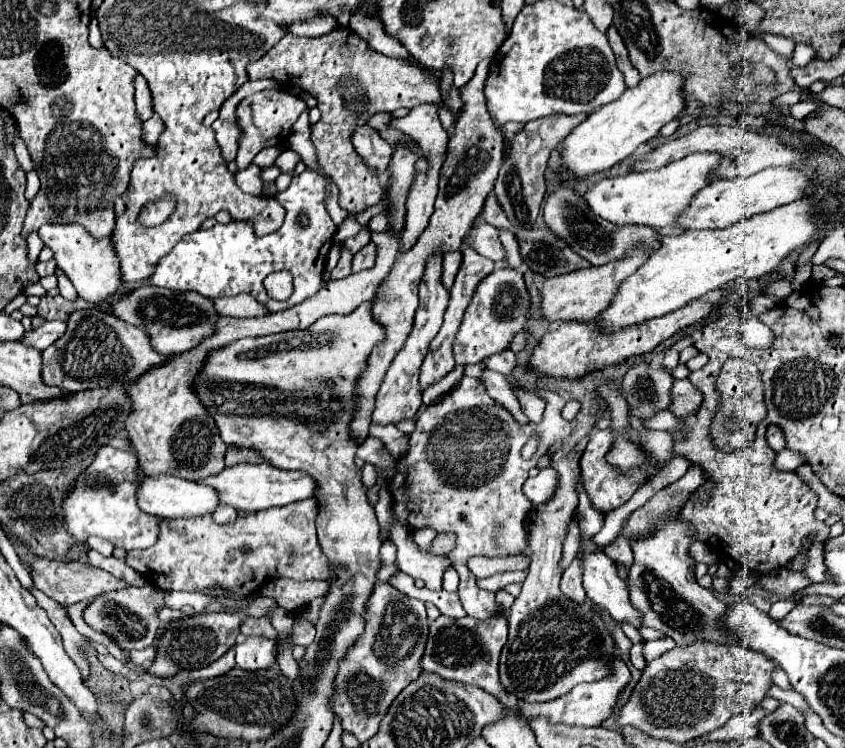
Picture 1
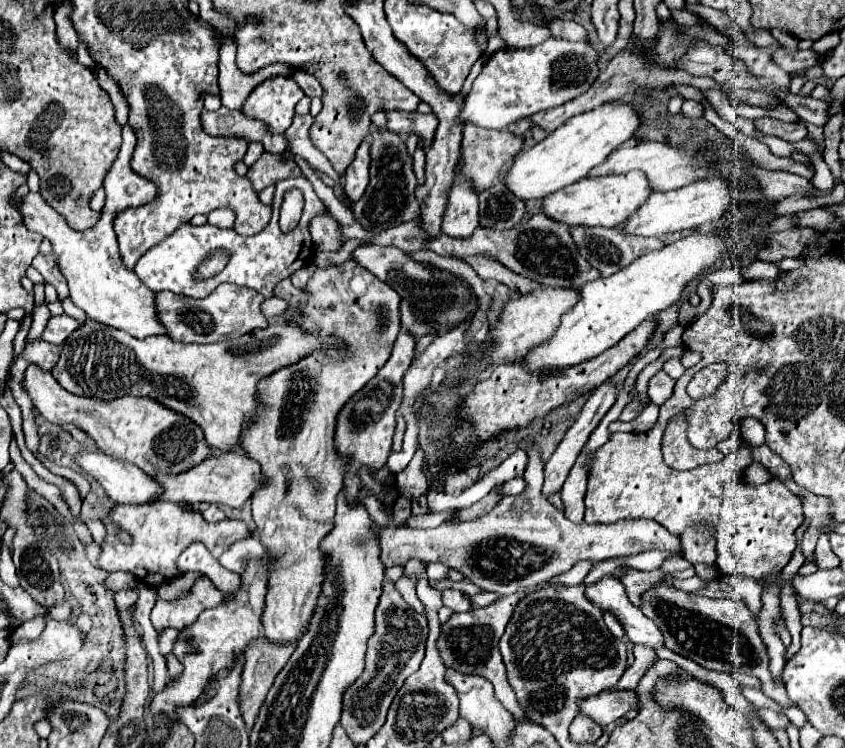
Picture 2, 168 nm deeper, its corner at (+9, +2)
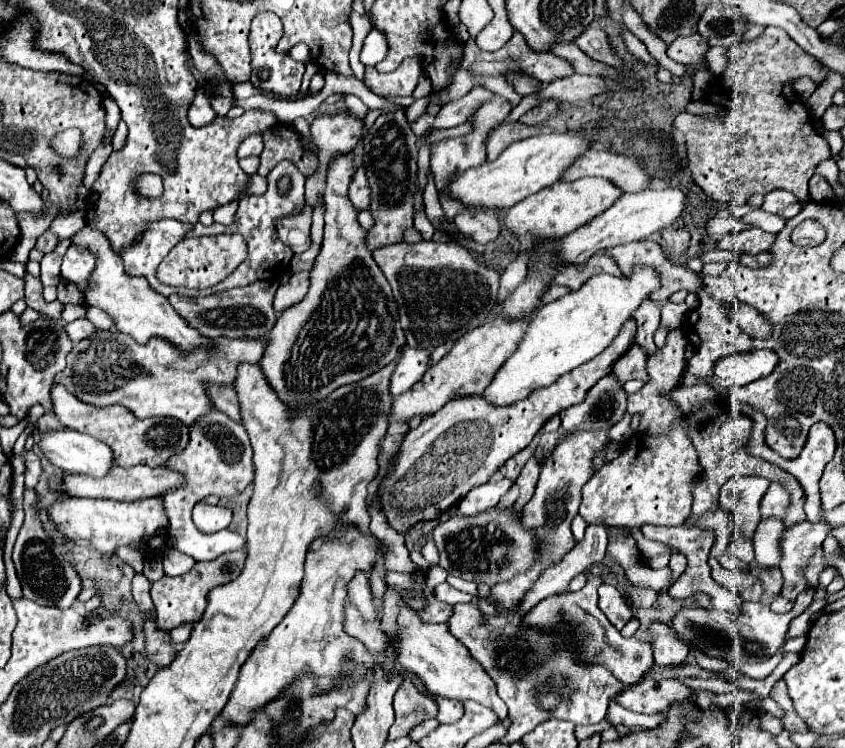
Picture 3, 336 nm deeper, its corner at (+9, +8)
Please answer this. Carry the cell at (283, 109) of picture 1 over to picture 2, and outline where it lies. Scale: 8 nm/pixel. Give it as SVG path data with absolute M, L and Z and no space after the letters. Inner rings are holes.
M275 75L259 83L243 105L243 113L251 119L269 123L271 131L285 131L295 115L295 105L303 99L303 91L297 81L287 75Z

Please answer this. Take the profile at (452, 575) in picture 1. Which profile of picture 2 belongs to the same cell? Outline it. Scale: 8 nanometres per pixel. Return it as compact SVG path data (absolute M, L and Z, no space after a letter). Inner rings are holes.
M427 563L425 565L425 571L427 571L427 577L431 581L439 581L439 579L445 579L445 573L449 571L447 567L443 567L443 563Z

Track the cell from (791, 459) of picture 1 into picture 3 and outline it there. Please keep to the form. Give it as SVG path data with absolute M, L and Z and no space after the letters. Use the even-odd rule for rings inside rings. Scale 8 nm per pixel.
M731 477L719 495L719 505L725 511L733 511L737 523L741 525L745 535L751 535L759 523L759 501L767 491L769 481L763 477Z

